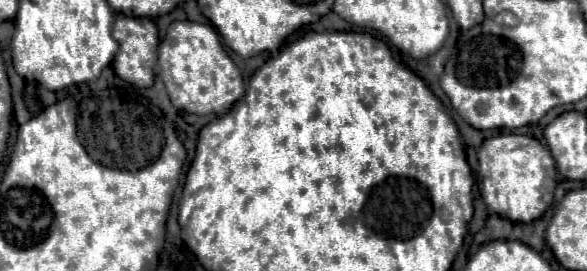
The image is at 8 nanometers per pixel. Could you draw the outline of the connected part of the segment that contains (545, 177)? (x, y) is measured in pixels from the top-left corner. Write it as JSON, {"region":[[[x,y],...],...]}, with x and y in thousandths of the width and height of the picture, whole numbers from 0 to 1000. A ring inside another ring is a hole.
{"region":[[[853,487],[825,517],[818,546],[821,731],[835,782],[872,819],[903,819],[927,790],[944,731],[947,605],[930,539],[893,494]]]}

